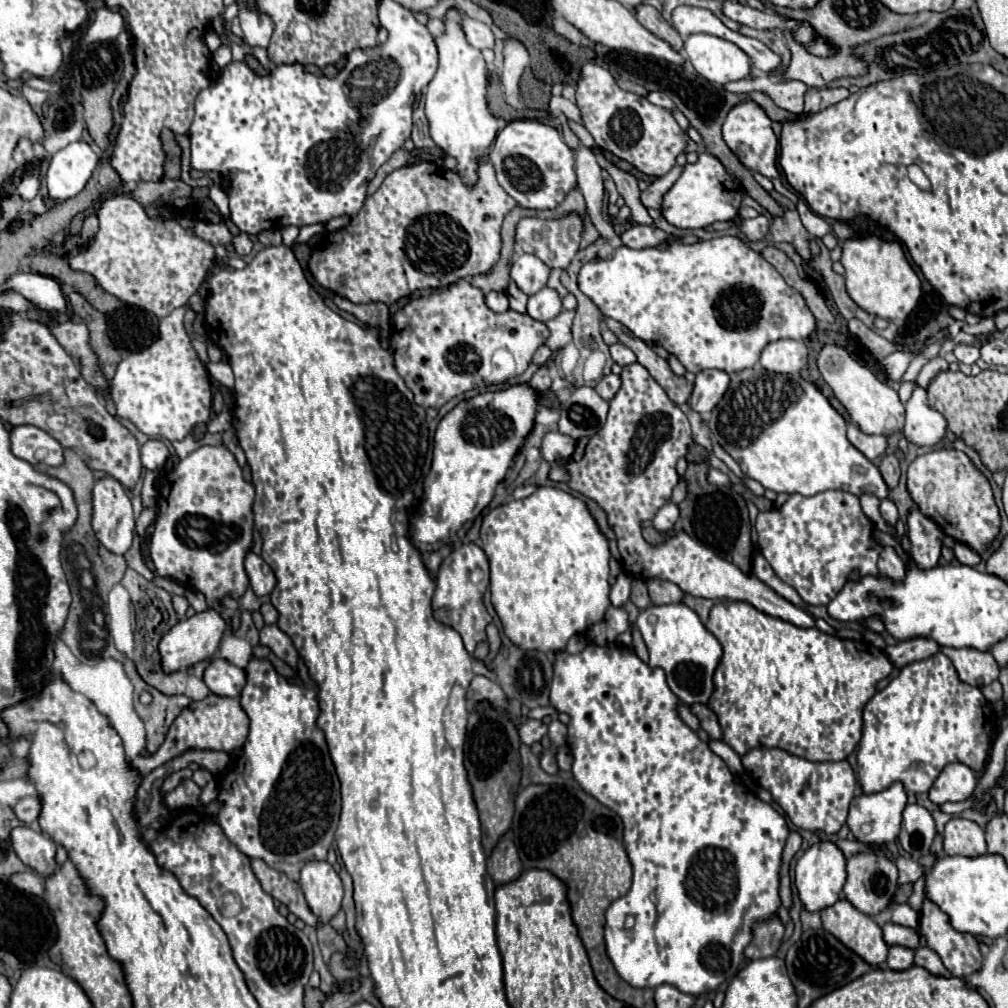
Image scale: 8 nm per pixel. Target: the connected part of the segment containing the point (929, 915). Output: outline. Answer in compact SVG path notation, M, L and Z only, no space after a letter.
M924 897L920 915L920 933L928 939L944 967L956 977L968 977L982 967L982 955L978 951L978 941L970 933L960 933L950 925L950 919L936 903Z

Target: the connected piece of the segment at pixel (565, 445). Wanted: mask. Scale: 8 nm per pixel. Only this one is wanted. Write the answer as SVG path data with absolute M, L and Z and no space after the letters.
M546 433L542 439L542 453L548 463L554 463L556 459L568 459L574 453L576 441L562 433Z

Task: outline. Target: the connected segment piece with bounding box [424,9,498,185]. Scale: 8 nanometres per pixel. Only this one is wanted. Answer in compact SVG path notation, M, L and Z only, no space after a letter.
M450 9L446 19L444 19L446 33L442 37L436 37L440 65L438 65L434 79L428 83L424 97L426 97L426 117L430 123L430 137L436 141L436 145L446 155L454 155L458 159L458 167L454 171L460 173L464 183L472 185L476 181L476 169L478 169L480 161L488 161L486 153L488 153L490 143L494 141L494 137L498 133L498 119L492 115L492 111L488 107L488 97L486 97L486 93L488 93L488 69L486 69L486 63L482 59L482 53L468 45L464 31L460 29L460 21L462 21L462 15L456 9Z

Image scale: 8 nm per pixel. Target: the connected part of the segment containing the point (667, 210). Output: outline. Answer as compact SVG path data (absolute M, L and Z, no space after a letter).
M700 153L698 163L686 165L674 187L664 195L662 215L668 223L680 229L700 229L708 227L716 221L728 221L736 217L742 203L742 191L736 181L728 175L728 171L716 161L716 157L708 153Z

